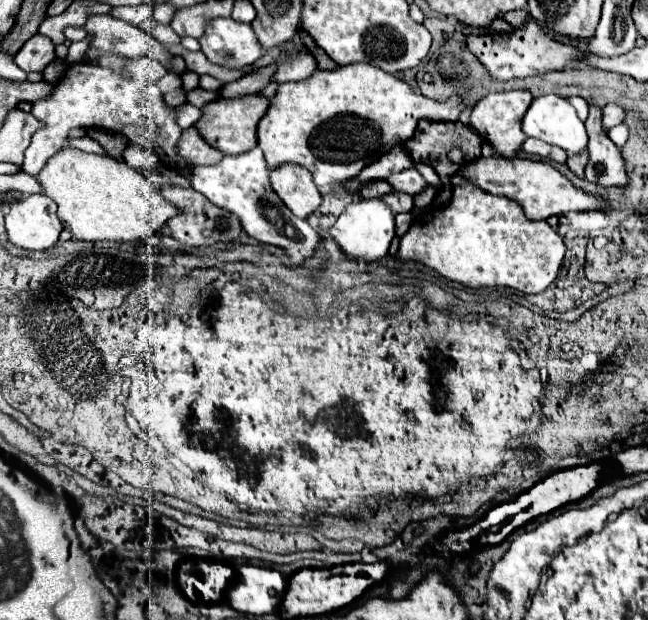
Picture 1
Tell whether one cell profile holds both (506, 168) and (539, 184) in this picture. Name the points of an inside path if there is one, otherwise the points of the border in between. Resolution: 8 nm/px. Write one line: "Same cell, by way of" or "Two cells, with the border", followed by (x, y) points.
Same cell, by way of (525, 178), (535, 180)

